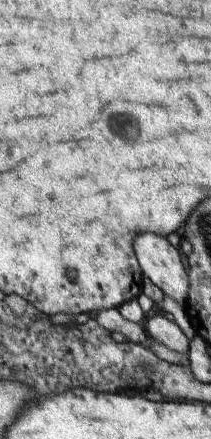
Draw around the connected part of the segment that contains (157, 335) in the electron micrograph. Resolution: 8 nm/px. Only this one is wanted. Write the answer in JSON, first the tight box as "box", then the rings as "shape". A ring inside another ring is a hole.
{"box":[146,316,189,353],"shape":[[[156,316],[151,318],[146,325],[146,333],[154,341],[163,343],[168,348],[186,353],[189,351],[189,340],[182,329],[168,317]]]}

